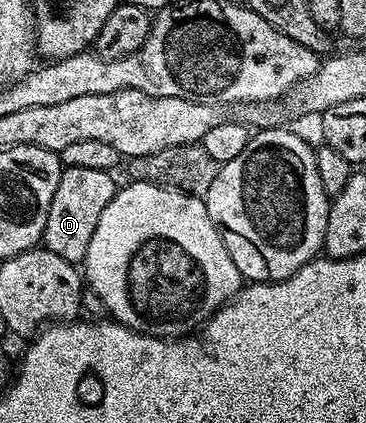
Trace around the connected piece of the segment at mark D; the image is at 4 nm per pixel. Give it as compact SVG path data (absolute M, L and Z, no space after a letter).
M65 168L59 178L59 186L55 186L55 198L51 198L51 210L47 210L47 226L43 237L43 247L51 250L51 254L59 254L59 258L63 258L67 262L75 265L80 265L84 261L87 254L87 246L91 246L91 237L95 235L95 226L99 226L99 217L103 215L103 210L107 210L107 202L111 202L111 198L117 192L118 181L113 181L115 178L113 172L104 172L103 170L83 170L82 168Z

